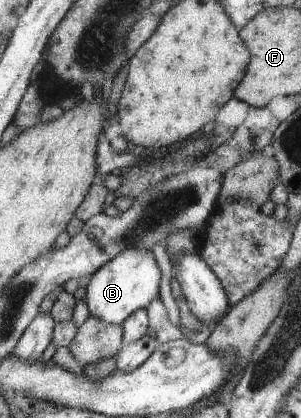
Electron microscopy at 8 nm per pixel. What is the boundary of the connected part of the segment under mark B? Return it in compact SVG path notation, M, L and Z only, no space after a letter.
M125 248L91 275L83 302L87 306L89 316L97 318L97 322L101 320L105 324L120 326L129 314L146 308L153 298L159 297L159 282L160 270L152 252Z

